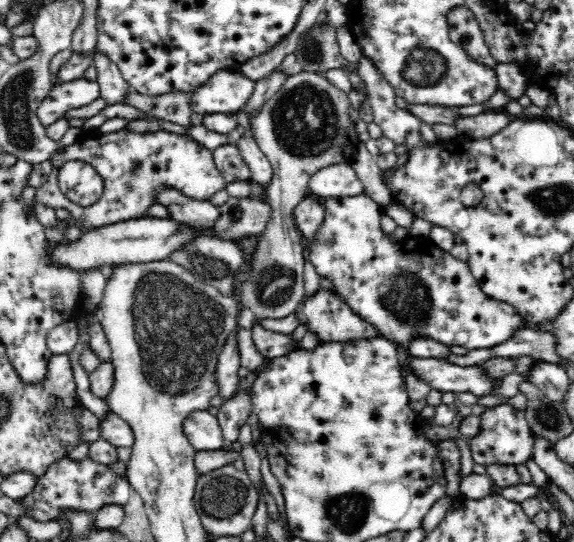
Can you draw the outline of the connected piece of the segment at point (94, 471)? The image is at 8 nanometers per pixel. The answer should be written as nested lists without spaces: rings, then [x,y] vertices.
[[[90,456],[68,463],[66,459],[59,459],[52,463],[42,478],[38,479],[32,493],[24,495],[22,499],[16,499],[20,506],[26,510],[26,516],[36,521],[57,520],[62,509],[79,509],[94,513],[100,507],[110,503],[126,505],[132,497],[132,487],[124,475],[118,475],[111,466],[92,459]]]

